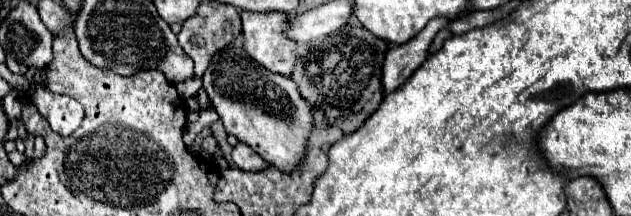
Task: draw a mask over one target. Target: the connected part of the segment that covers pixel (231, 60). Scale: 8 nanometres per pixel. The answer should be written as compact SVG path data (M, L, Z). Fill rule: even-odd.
M230 44L212 56L202 82L228 134L248 144L268 164L284 172L296 168L300 158L304 158L304 146L312 130L312 108L296 94L296 84L288 76L264 70L244 54L244 48Z

